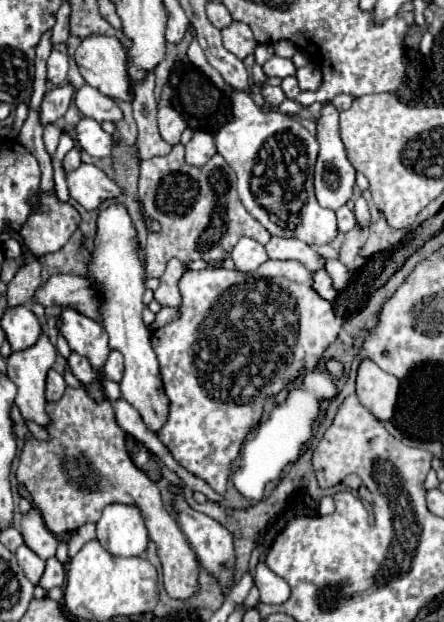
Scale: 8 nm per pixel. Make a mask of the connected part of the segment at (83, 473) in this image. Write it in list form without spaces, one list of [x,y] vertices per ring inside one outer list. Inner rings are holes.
[[[66,388],[64,396],[46,406],[50,418],[48,440],[26,436],[16,478],[32,494],[34,508],[40,510],[50,532],[74,532],[86,522],[96,522],[104,506],[124,502],[138,506],[150,528],[150,538],[158,546],[164,568],[164,588],[172,598],[186,600],[198,590],[198,560],[182,534],[178,522],[164,510],[160,490],[138,470],[126,450],[124,432],[116,424],[108,400],[96,404],[84,388]]]

